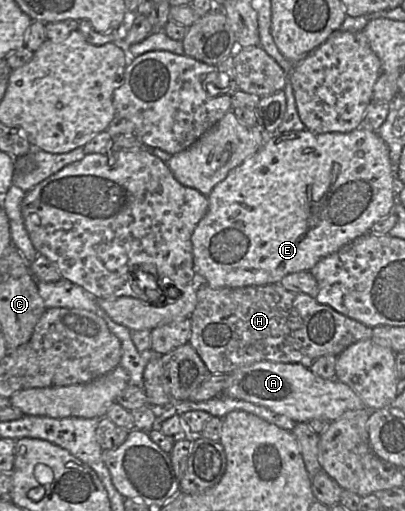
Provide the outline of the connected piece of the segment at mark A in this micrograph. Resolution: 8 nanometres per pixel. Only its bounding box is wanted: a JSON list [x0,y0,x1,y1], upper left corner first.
[221,361,365,423]

